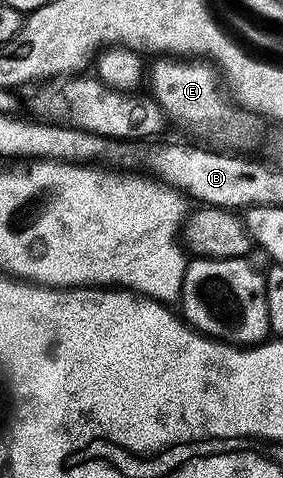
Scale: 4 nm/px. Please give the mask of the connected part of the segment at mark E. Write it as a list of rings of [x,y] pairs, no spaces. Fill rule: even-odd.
[[[158,58],[155,60],[158,61],[151,68],[149,65],[148,68],[148,84],[150,80],[148,92],[173,123],[175,120],[176,123],[183,124],[190,132],[198,131],[202,134],[210,132],[212,139],[223,140],[226,144],[236,143],[245,132],[253,130],[256,123],[255,117],[243,111],[237,103],[232,102],[220,83],[220,76],[215,65],[202,58]]]

